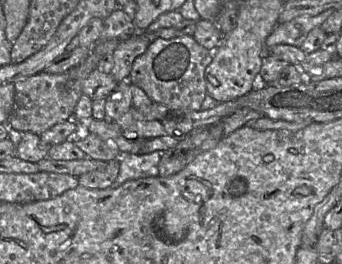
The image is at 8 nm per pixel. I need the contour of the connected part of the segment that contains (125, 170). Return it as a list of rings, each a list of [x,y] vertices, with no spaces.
[[[154,151],[148,154],[120,154],[119,172],[109,188],[116,188],[130,180],[158,176],[158,164],[162,153]]]

